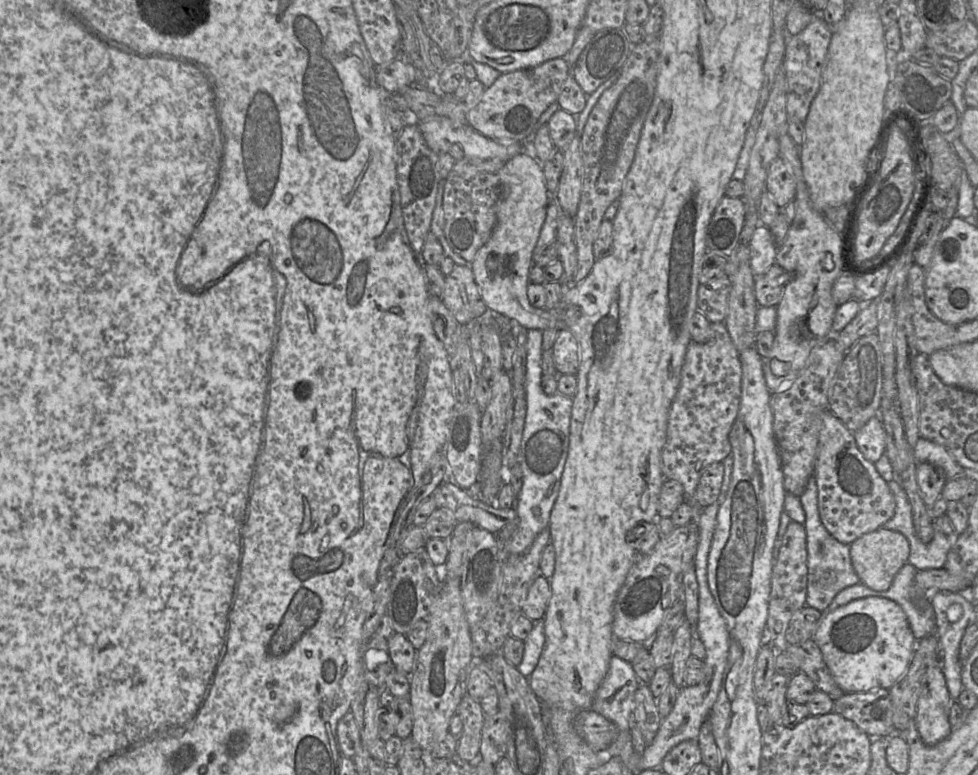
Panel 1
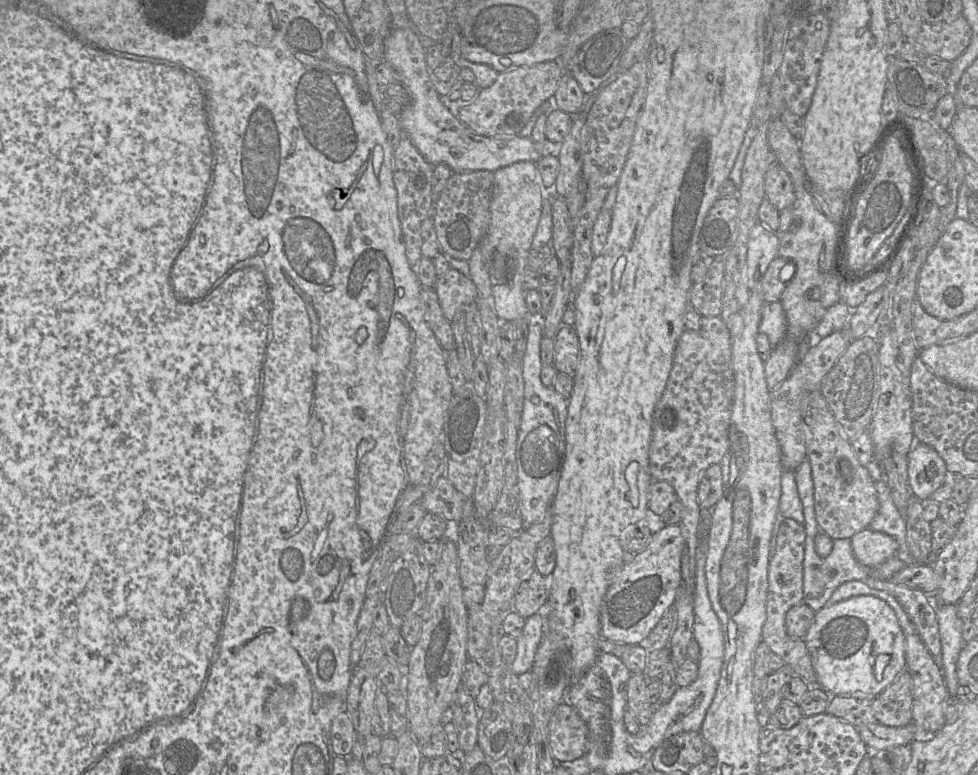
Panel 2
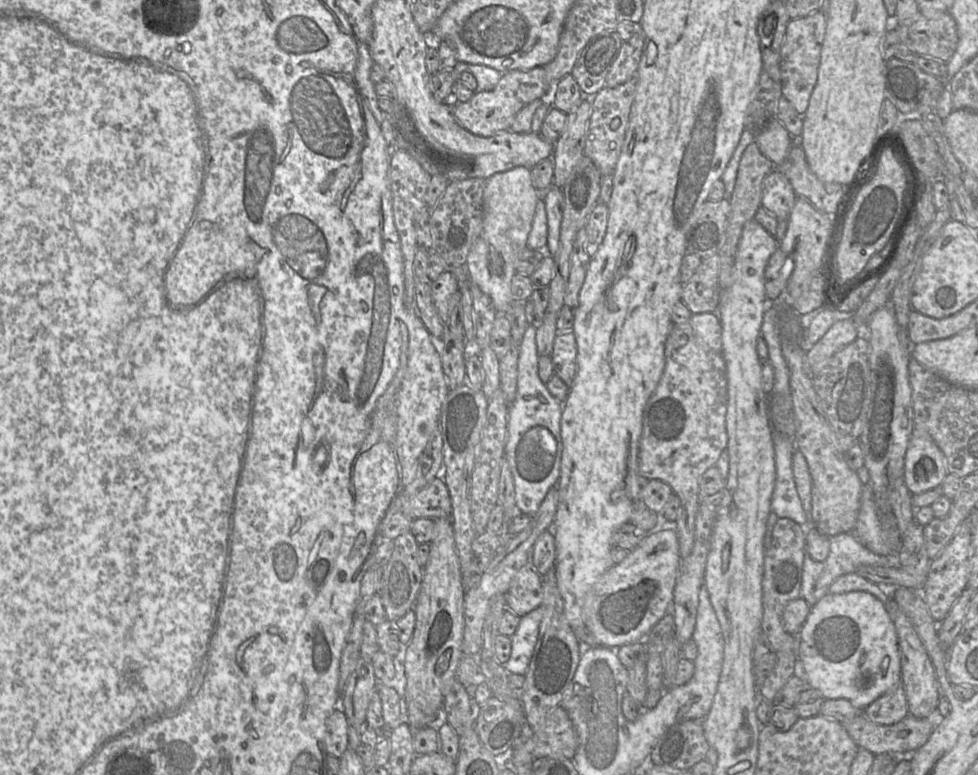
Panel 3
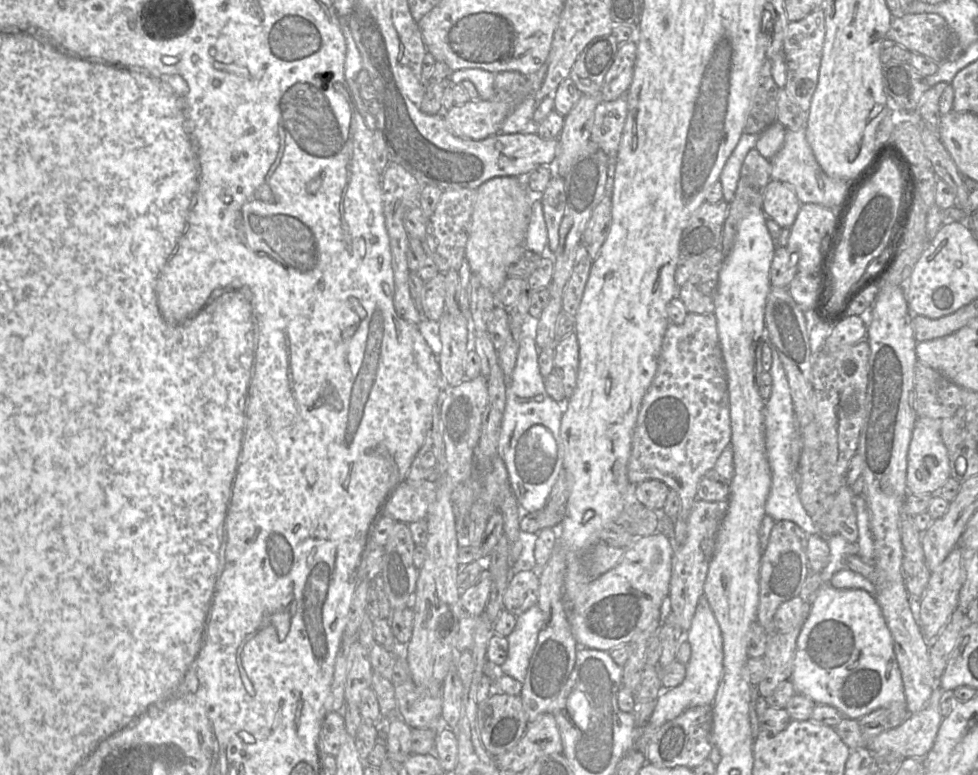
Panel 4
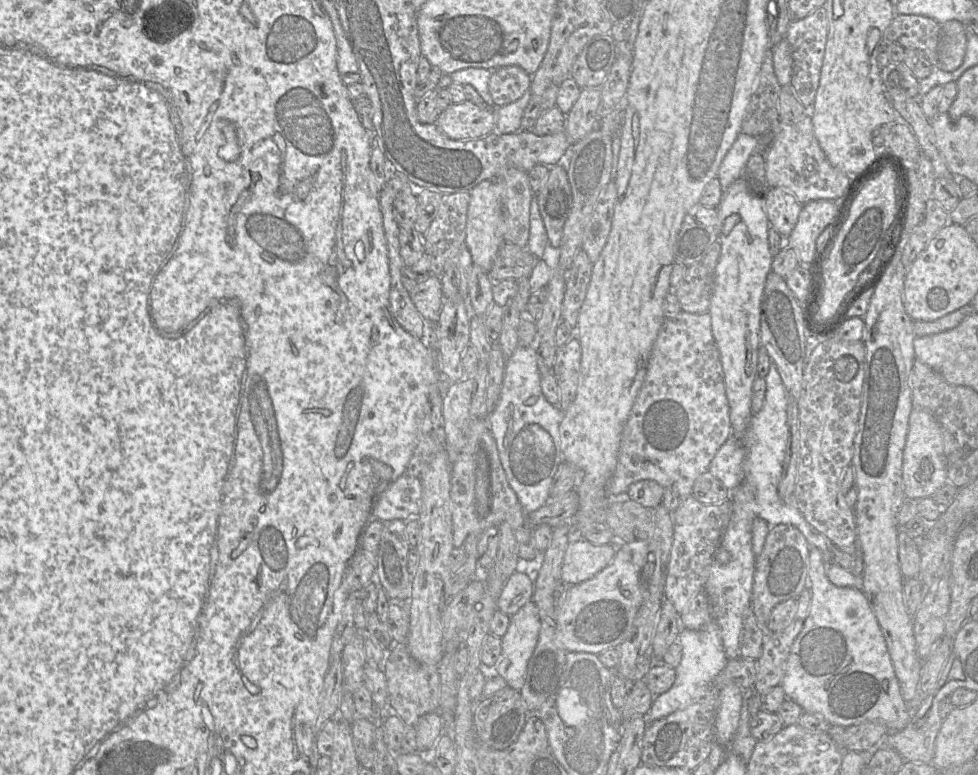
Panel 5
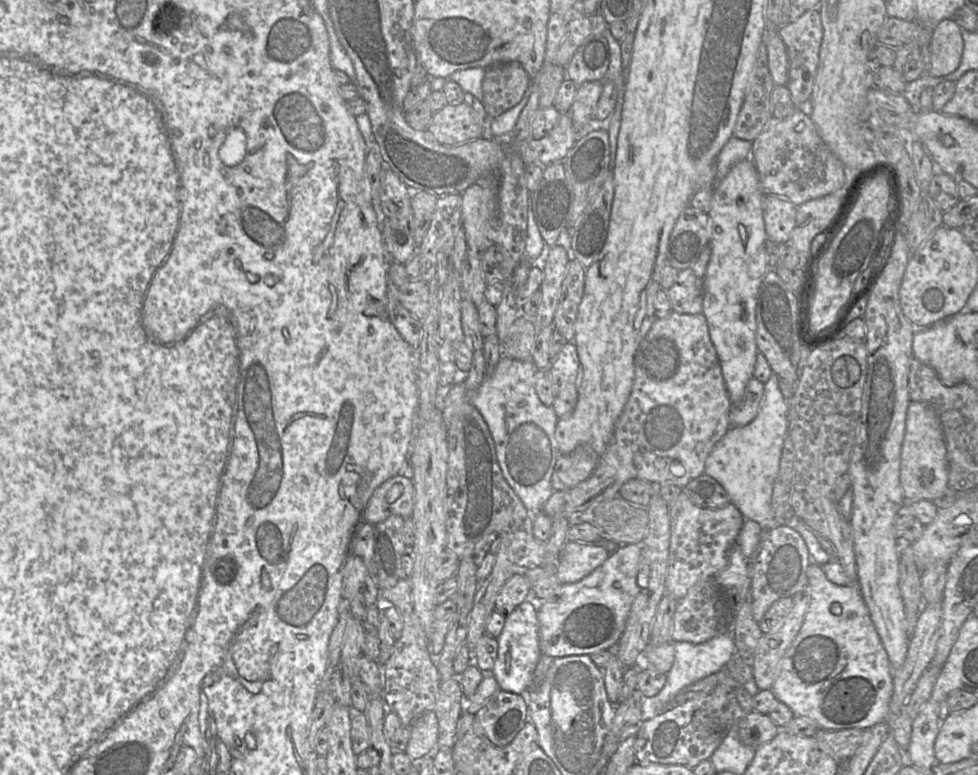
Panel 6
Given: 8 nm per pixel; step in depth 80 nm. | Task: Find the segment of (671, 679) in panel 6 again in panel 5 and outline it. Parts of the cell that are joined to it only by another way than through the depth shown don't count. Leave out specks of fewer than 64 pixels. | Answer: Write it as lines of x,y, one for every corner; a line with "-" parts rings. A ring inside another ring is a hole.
713,622
702,630
683,628
678,642
682,646
683,655
679,665
675,668
676,680
668,691
654,697
648,712
649,723
684,709
707,695
718,694
718,689
714,687
714,679
725,668
728,658
717,623

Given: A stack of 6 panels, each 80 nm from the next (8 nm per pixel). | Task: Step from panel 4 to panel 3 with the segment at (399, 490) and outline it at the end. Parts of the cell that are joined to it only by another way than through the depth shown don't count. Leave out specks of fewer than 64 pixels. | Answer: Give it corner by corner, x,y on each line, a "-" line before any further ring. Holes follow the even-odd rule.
435,478
414,496
398,495
390,506
398,506
412,519
450,518
451,500
444,480

